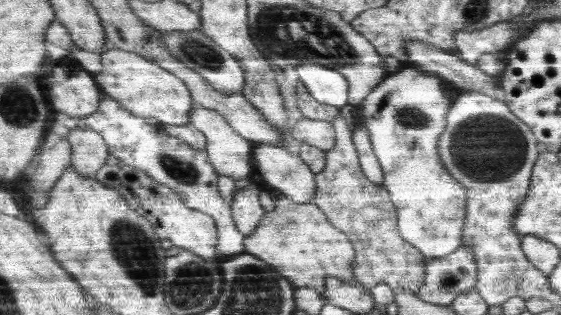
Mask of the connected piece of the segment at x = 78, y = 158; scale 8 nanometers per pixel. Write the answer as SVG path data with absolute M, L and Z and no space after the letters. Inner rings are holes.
M79 127L71 130L67 137L74 150L72 167L79 174L93 179L95 173L106 164L110 156L109 144L94 130Z

